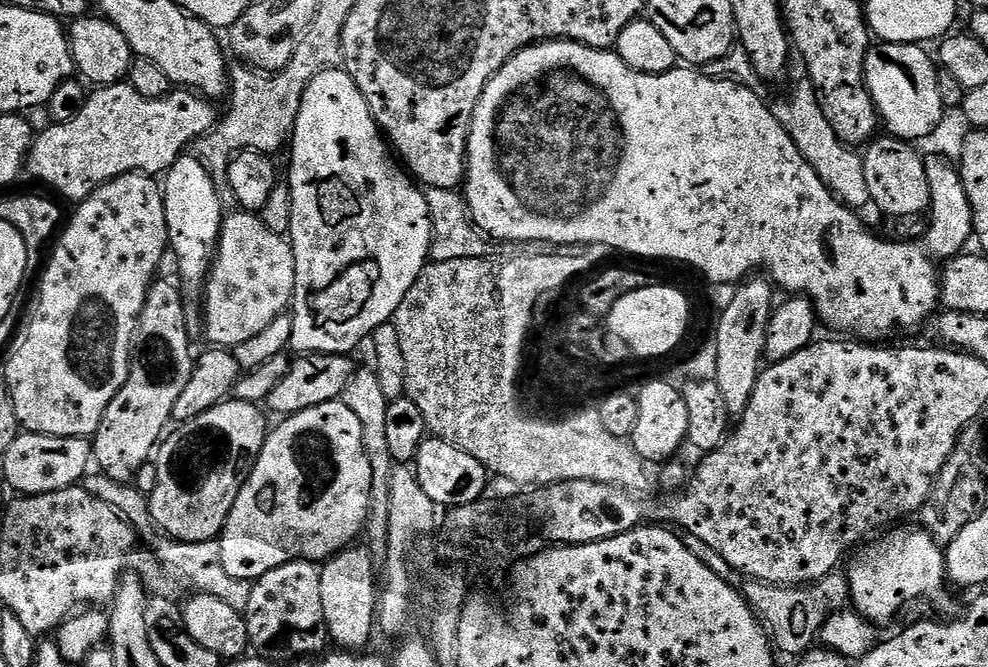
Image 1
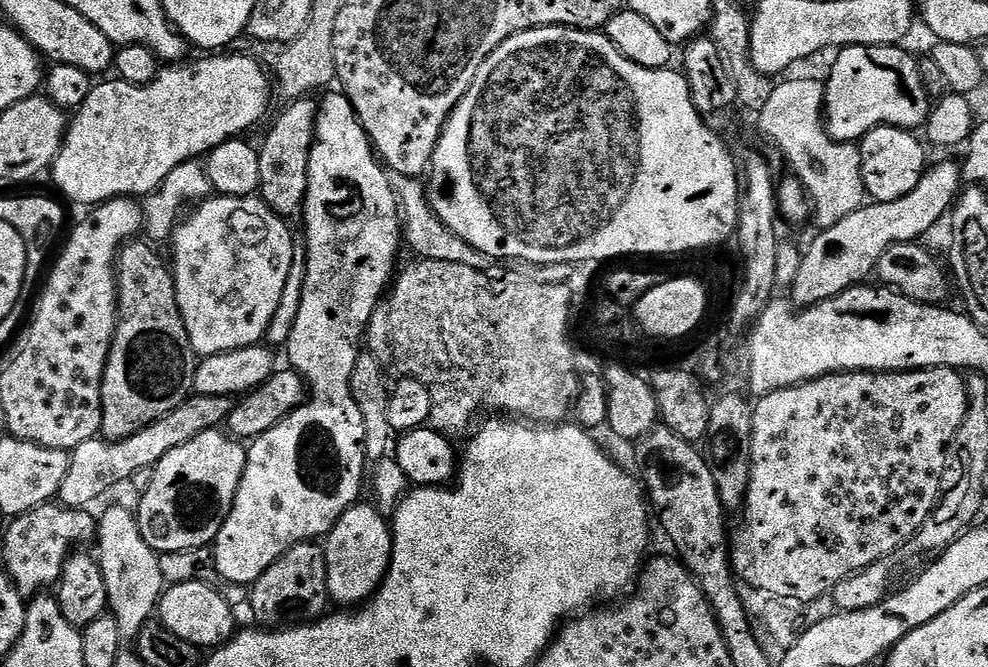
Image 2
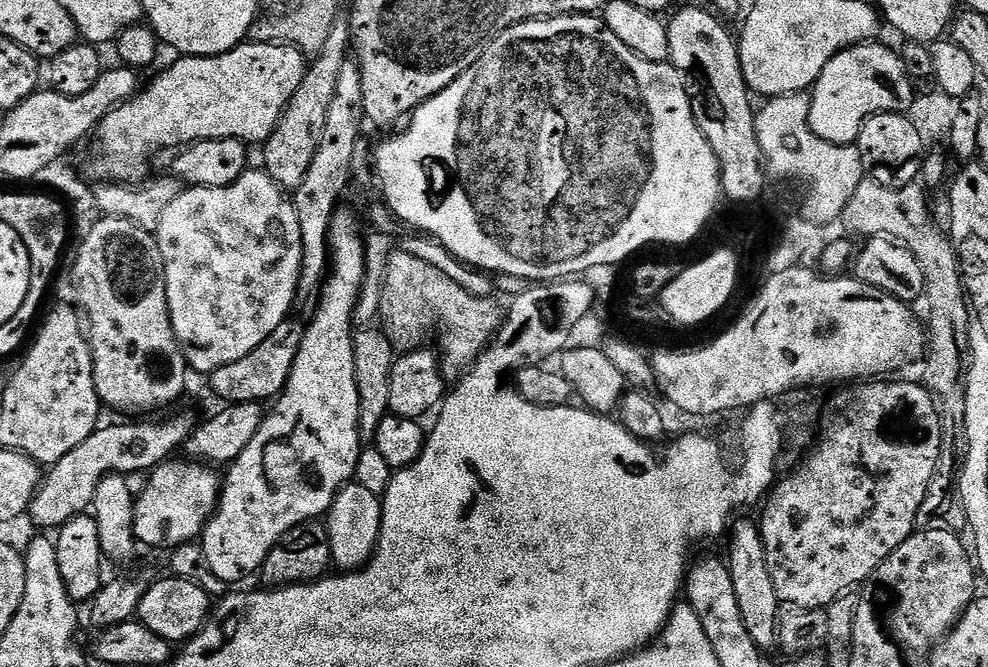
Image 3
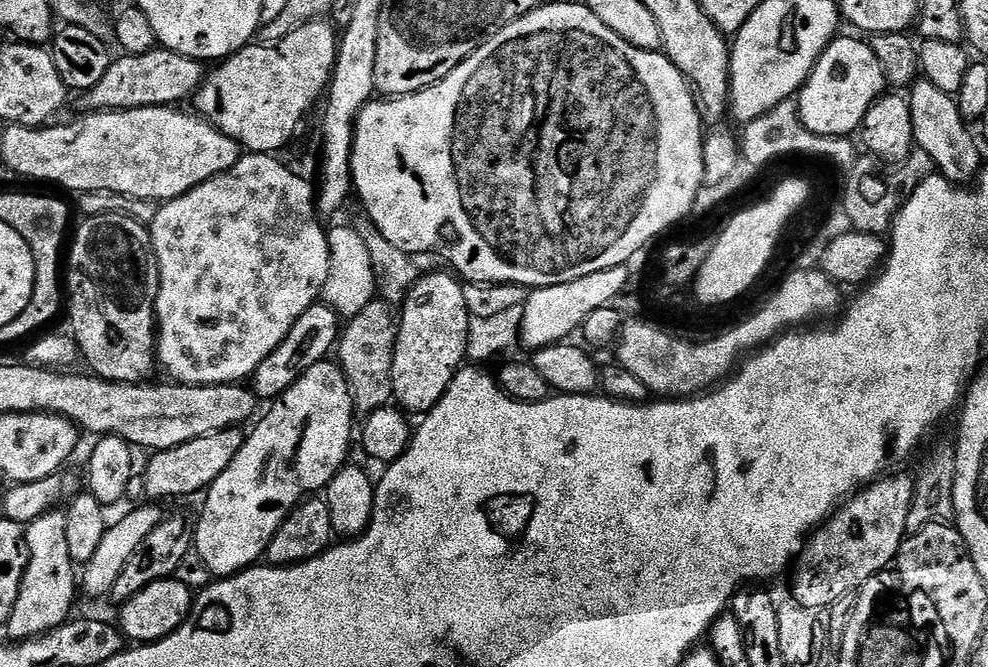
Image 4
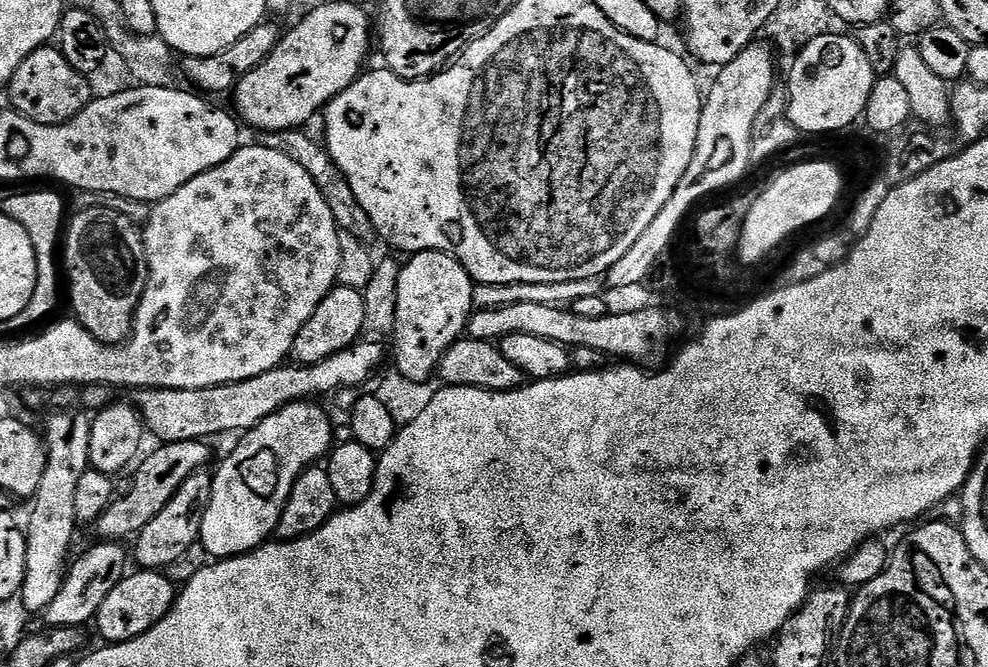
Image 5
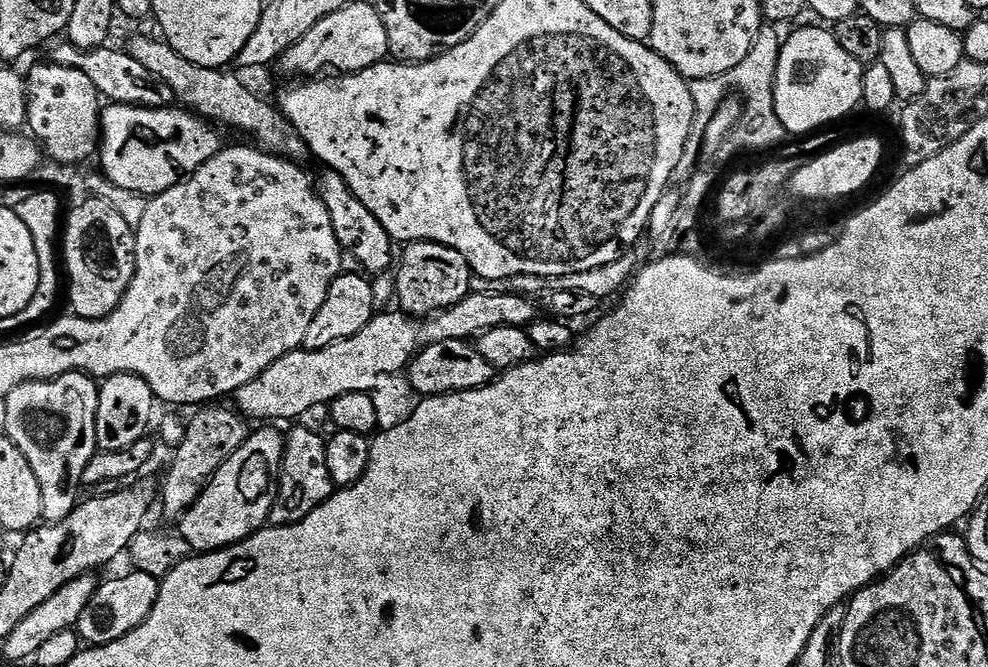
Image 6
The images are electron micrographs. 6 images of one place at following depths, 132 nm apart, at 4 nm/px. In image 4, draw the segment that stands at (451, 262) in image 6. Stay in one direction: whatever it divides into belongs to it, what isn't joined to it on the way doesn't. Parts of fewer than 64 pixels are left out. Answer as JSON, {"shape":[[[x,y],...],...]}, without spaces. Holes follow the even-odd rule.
{"shape":[[[428,272],[425,276],[423,273],[402,301],[404,313],[399,313],[396,329],[392,394],[395,403],[409,413],[428,413],[444,397],[470,352],[470,317],[464,284],[448,272]]]}

